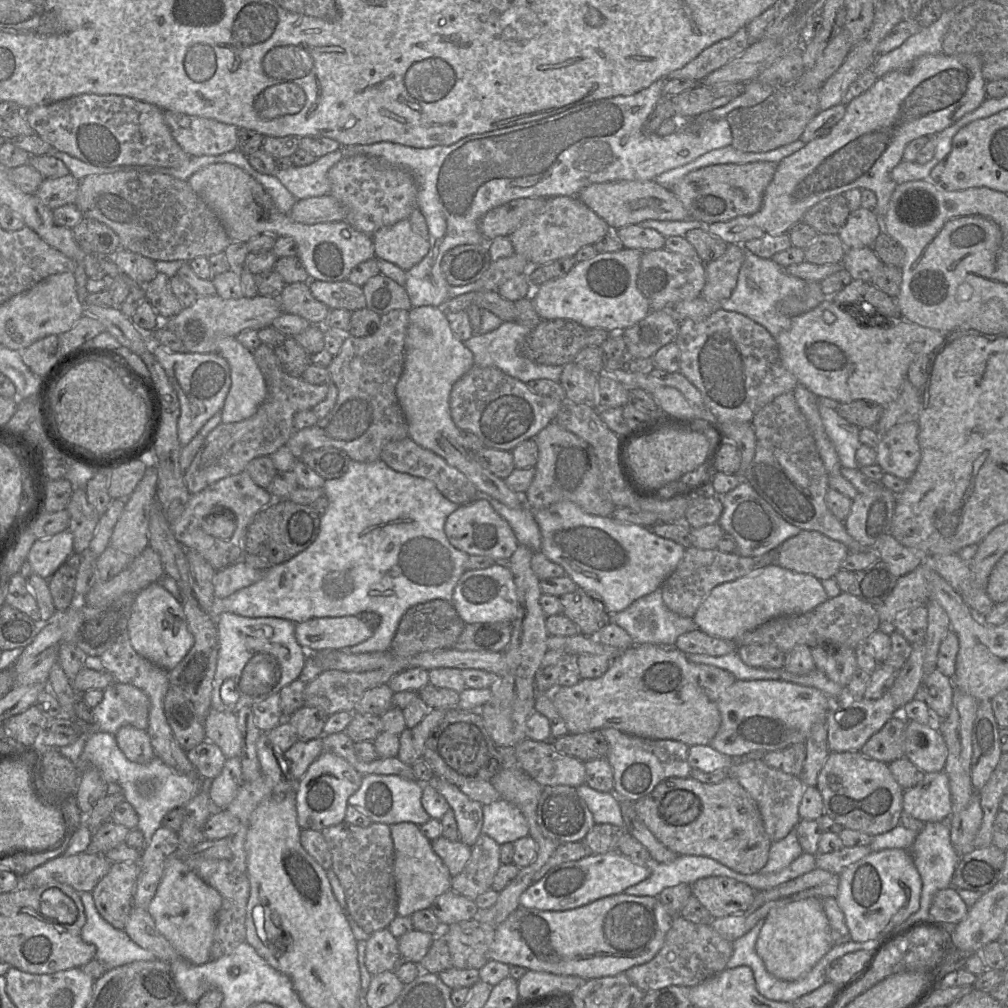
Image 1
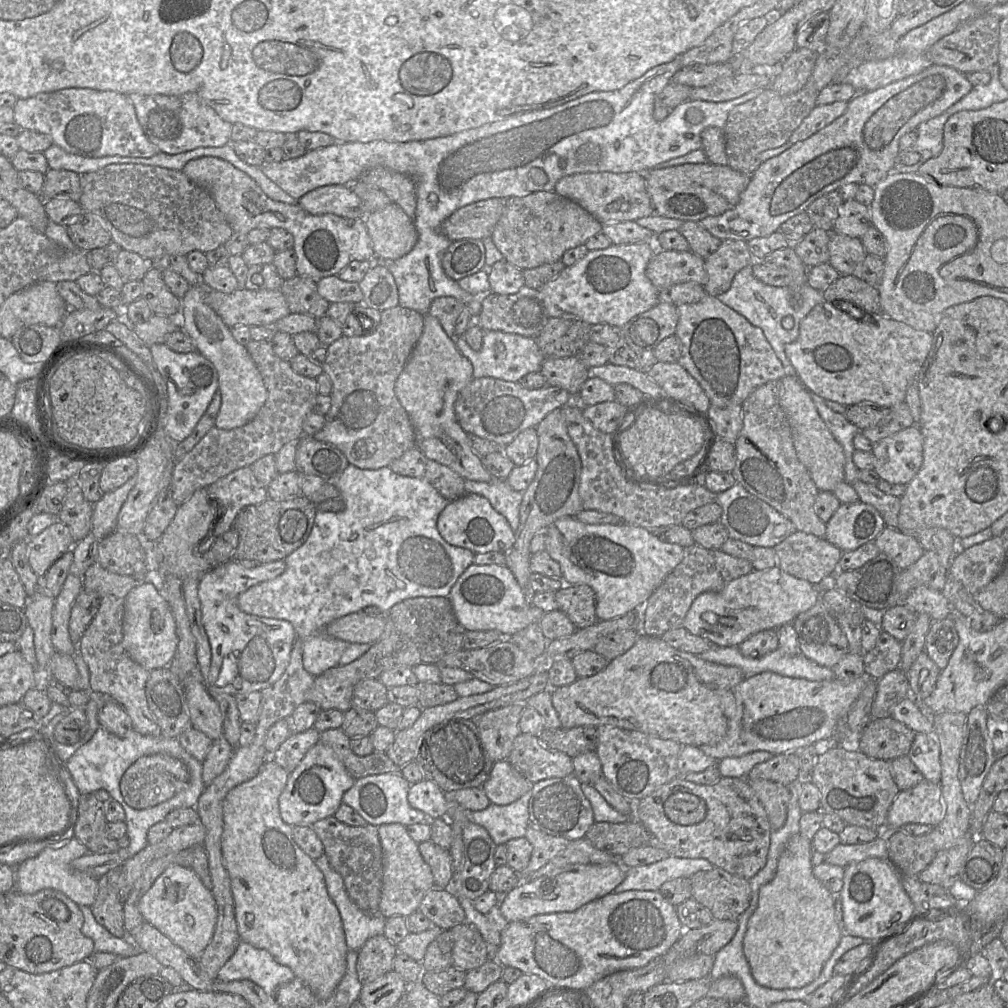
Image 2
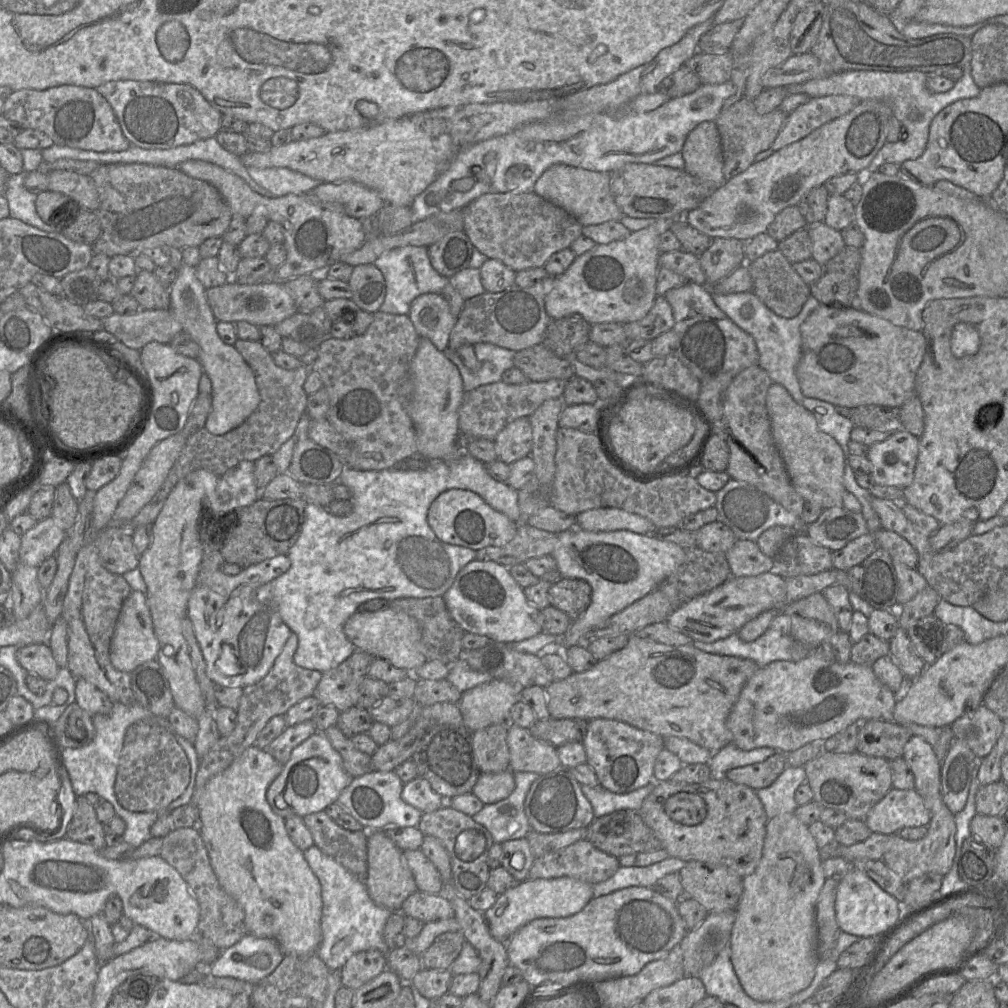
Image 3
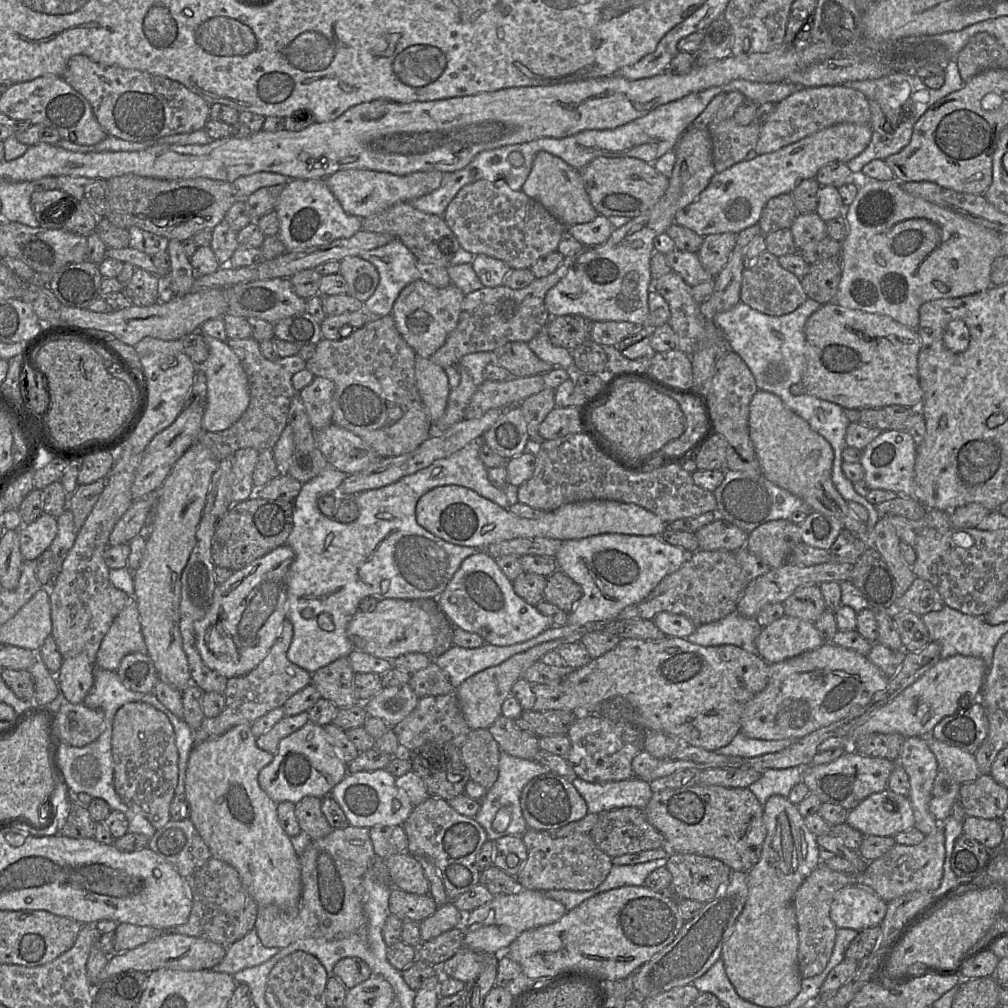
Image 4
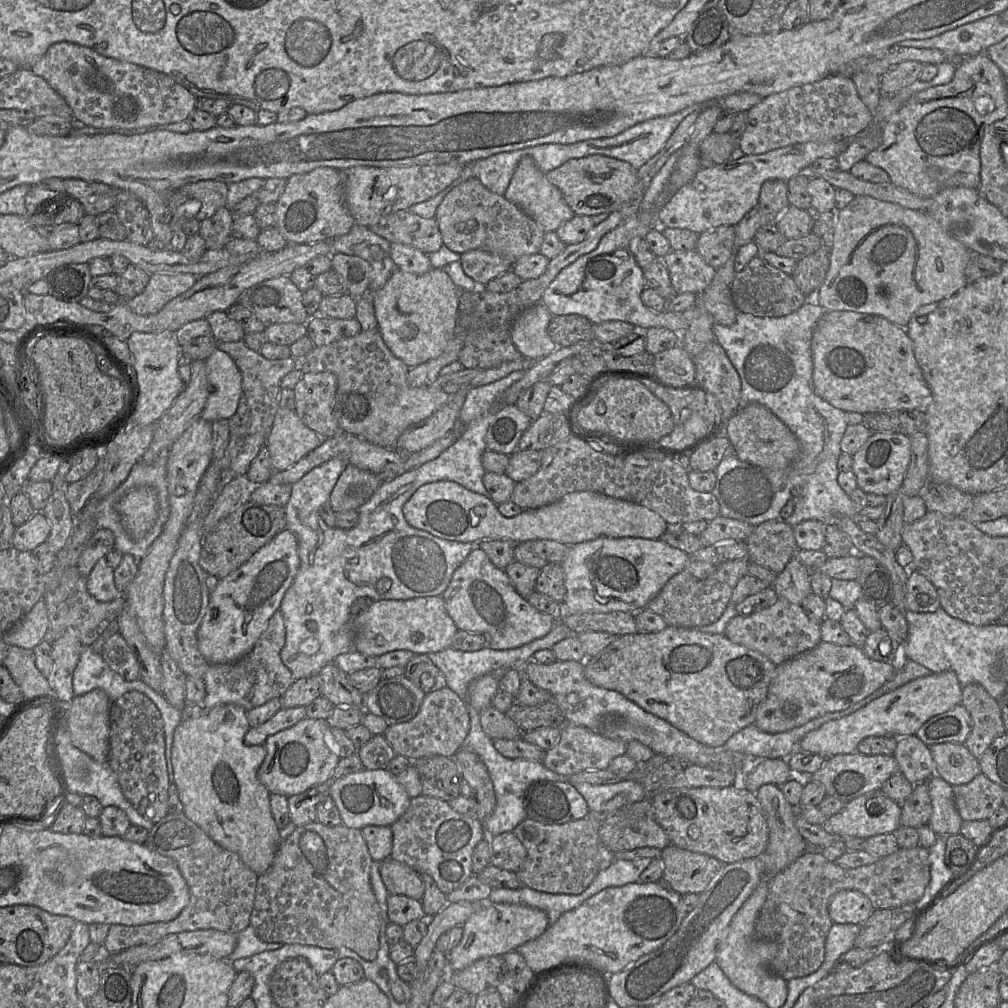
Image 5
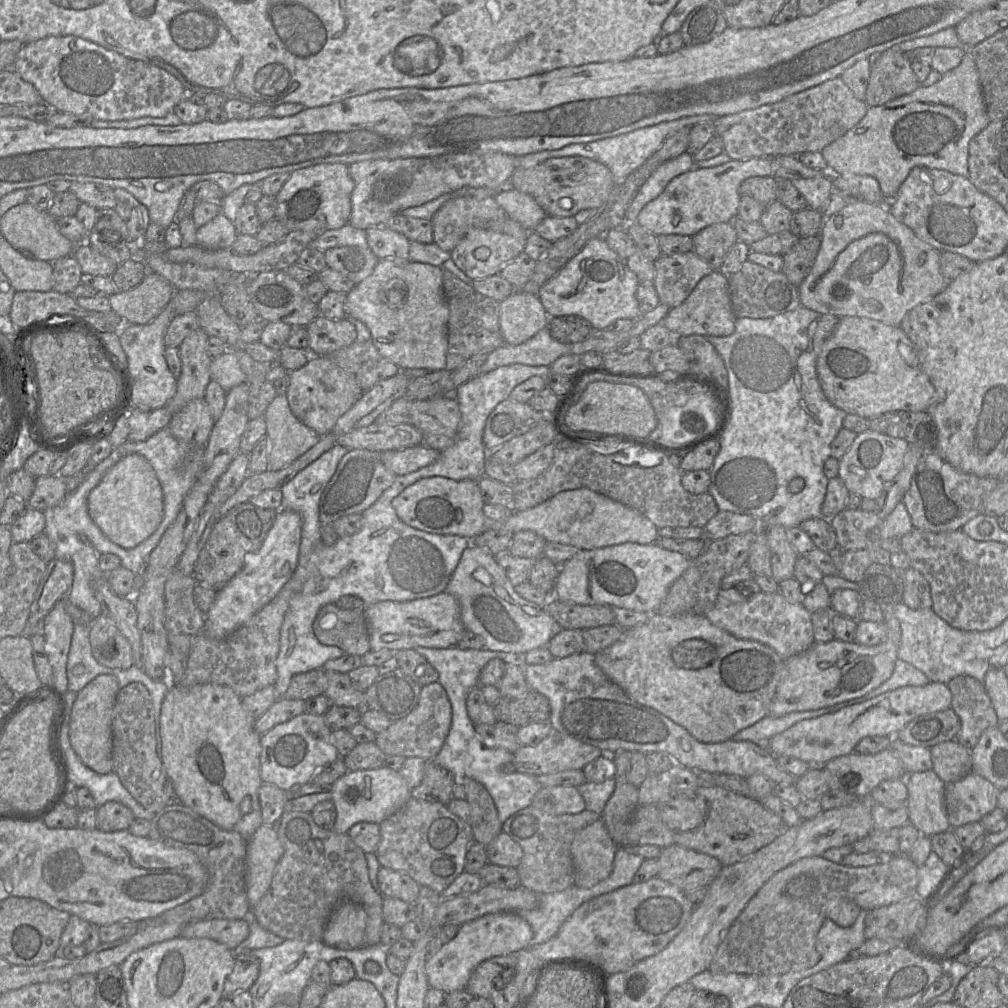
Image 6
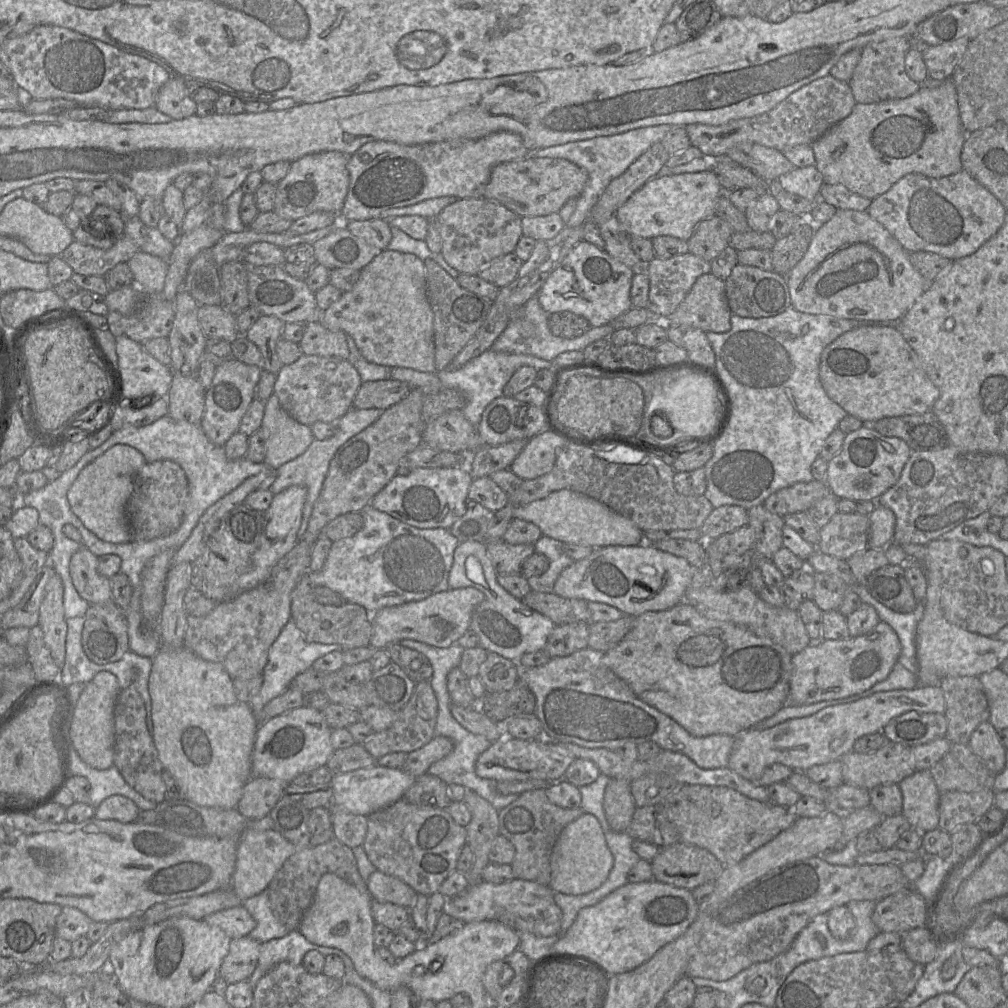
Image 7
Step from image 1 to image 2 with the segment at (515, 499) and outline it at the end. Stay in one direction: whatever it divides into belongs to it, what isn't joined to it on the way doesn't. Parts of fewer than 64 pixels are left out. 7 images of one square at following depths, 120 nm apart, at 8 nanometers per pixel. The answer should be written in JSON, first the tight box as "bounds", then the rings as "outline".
{"bounds":[395,313,492,482],"outline":[[[426,313],[423,320],[423,333],[395,383],[396,396],[414,428],[415,445],[427,458],[449,467],[464,479],[488,482],[492,475],[482,464],[482,457],[472,449],[469,434],[460,426],[454,408],[459,392],[473,379],[473,366],[436,317]]]}

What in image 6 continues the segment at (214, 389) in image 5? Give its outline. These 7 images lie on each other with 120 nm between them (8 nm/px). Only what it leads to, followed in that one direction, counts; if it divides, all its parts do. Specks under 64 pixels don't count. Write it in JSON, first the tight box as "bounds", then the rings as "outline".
{"bounds":[210,349,246,392],"outline":[[[228,349],[221,355],[212,358],[210,377],[225,392],[246,381],[246,376],[241,369],[235,350]]]}

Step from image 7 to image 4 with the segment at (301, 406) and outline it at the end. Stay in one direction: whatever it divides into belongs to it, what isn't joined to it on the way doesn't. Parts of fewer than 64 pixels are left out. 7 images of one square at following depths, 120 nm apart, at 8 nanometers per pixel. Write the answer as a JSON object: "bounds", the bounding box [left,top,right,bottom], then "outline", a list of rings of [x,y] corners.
{"bounds":[298,376,334,431],"outline":[[[315,376],[310,384],[298,392],[303,401],[314,431],[331,425],[334,383],[324,377]]]}

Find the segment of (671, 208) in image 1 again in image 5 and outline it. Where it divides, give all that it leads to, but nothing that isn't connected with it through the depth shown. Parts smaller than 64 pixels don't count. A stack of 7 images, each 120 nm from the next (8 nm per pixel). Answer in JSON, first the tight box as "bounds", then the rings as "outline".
{"bounds":[503,156,575,232],"outline":[[[530,156],[521,159],[503,196],[533,218],[545,232],[555,232],[562,223],[575,216],[559,189],[537,168]]]}

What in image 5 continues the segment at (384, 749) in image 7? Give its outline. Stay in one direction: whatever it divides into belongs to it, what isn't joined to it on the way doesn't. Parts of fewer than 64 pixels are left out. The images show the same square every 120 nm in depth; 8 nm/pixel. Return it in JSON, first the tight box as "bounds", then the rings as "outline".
{"bounds":[384,686,470,761],"outline":[[[446,686],[425,694],[417,714],[407,722],[389,725],[384,736],[396,755],[403,755],[412,761],[432,755],[453,757],[469,730],[470,717],[466,702]]]}

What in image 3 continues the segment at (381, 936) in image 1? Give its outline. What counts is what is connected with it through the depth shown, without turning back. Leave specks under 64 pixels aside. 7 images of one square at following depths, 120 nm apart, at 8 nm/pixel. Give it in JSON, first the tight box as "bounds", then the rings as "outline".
{"bounds":[339,949,387,990],"outline":[[[374,949],[352,955],[339,972],[342,985],[356,990],[385,969],[387,969],[387,954]]]}

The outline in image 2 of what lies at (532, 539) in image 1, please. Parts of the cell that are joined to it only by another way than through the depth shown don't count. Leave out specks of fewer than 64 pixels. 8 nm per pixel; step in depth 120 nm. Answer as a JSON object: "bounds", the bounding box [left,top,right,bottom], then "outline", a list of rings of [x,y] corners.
{"bounds":[465,478,523,532],"outline":[[[496,478],[488,482],[465,479],[465,491],[487,498],[492,507],[506,518],[512,530],[516,532],[520,523],[523,492],[514,490],[506,479]]]}

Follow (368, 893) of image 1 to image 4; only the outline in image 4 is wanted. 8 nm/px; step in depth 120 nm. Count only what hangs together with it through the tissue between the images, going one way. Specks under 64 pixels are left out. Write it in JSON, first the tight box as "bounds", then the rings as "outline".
{"bounds":[295,796,334,840],"outline":[[[307,796],[295,803],[295,814],[300,828],[312,840],[329,835],[334,828],[322,812],[322,798]]]}

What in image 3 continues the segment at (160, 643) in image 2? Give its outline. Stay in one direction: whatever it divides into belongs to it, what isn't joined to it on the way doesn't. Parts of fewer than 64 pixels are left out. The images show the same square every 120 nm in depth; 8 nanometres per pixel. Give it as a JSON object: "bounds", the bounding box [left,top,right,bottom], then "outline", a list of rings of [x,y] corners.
{"bounds":[110,591,159,673],"outline":[[[132,591],[124,600],[116,621],[110,645],[110,660],[119,671],[130,673],[139,665],[155,660],[159,651],[159,642],[154,633],[152,618],[141,591]]]}

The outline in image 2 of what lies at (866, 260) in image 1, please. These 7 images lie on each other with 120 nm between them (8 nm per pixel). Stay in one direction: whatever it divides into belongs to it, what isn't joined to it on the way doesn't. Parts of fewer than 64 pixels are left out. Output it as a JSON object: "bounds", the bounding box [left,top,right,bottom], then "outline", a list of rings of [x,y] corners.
{"bounds":[829,233,868,275],"outline":[[[830,233],[829,254],[829,264],[837,270],[840,275],[853,275],[856,267],[860,265],[868,255],[860,239],[850,238],[836,233]]]}

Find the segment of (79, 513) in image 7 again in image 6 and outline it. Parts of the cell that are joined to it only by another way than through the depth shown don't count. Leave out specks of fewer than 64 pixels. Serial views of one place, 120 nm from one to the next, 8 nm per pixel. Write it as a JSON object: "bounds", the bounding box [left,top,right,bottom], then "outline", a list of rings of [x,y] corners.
{"bounds":[88,453,164,549],"outline":[[[137,453],[122,456],[88,495],[88,512],[104,535],[116,545],[131,549],[158,527],[164,509],[163,492],[150,463]]]}

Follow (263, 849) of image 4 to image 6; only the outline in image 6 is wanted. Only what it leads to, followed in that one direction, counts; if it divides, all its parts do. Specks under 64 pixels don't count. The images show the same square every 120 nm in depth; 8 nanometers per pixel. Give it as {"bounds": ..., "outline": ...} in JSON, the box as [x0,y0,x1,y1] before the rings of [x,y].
{"bounds":[160,684,263,841],"outline":[[[198,684],[192,687],[175,685],[170,688],[162,702],[160,712],[160,735],[162,741],[161,761],[167,778],[172,782],[175,792],[181,800],[181,804],[193,809],[201,816],[207,818],[218,827],[238,832],[248,841],[255,831],[263,825],[262,811],[259,800],[259,789],[263,784],[260,776],[261,735],[255,731],[255,718],[242,705],[241,697],[230,687],[220,684]]]}

